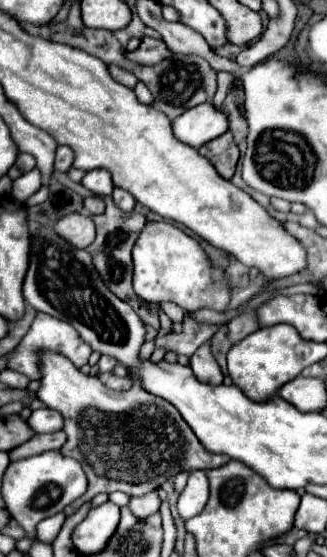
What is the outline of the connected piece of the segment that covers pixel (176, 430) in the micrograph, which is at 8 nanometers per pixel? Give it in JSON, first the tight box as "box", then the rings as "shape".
{"box":[37,350,231,516],"shape":[[[51,350],[39,352],[39,372],[43,376],[39,380],[41,388],[37,390],[37,398],[47,408],[57,410],[65,422],[63,430],[67,442],[61,448],[61,454],[75,458],[89,480],[87,492],[63,510],[65,516],[75,514],[85,502],[101,492],[109,494],[121,490],[129,496],[141,496],[181,470],[209,470],[231,460],[227,454],[207,452],[177,408],[147,392],[139,380],[133,380],[129,390],[109,390],[95,376],[83,374],[71,360]]]}

